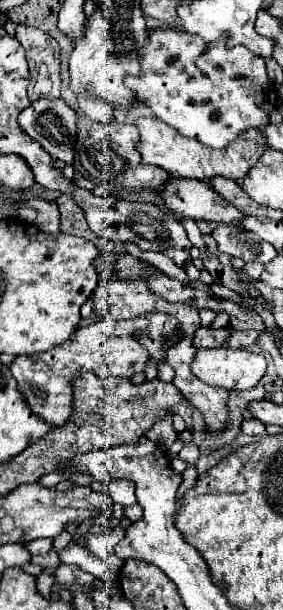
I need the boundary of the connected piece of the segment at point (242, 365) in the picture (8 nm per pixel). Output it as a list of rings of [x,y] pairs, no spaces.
[[[214,348],[198,350],[192,360],[192,372],[196,378],[210,386],[226,390],[248,390],[254,388],[266,372],[264,354],[248,350]]]

